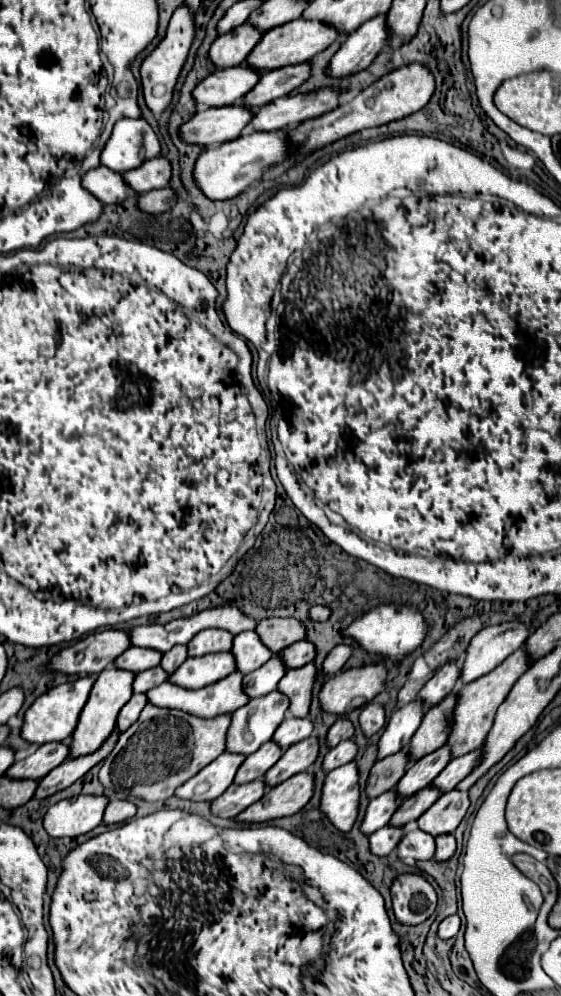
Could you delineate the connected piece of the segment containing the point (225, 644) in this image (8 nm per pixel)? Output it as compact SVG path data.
M203 630L203 632L195 634L191 638L191 642L187 644L189 656L205 656L211 652L227 652L227 650L231 650L231 640L233 640L231 632Z

